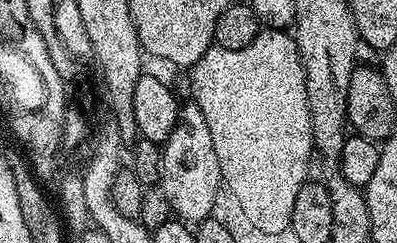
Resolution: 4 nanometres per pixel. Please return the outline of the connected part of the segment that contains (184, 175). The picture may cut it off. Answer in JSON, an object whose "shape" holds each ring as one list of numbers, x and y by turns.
{"shape":[[191,101,185,102,178,111,178,118,170,137,162,144,160,152,159,187,166,193,166,201,170,201,173,216,179,217,189,225,199,225,213,214,216,207,216,194,222,191,218,153,214,153,214,141,210,137,210,125,206,125,206,117,202,109]]}

